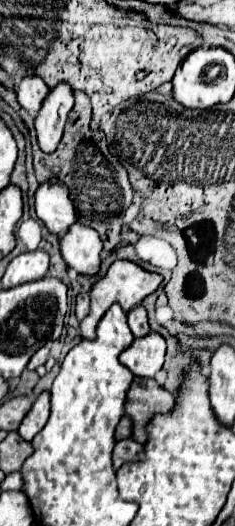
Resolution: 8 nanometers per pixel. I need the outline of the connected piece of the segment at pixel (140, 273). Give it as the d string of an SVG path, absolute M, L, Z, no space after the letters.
M113 261L111 267L107 269L105 277L101 277L93 289L91 289L91 313L89 313L89 293L79 293L77 301L75 301L75 315L81 321L81 337L85 339L93 339L95 337L95 327L99 323L99 319L105 315L105 311L117 301L125 311L129 311L131 307L139 305L147 295L151 295L159 285L161 285L163 277L159 273L147 271L141 265L133 263L133 261Z

